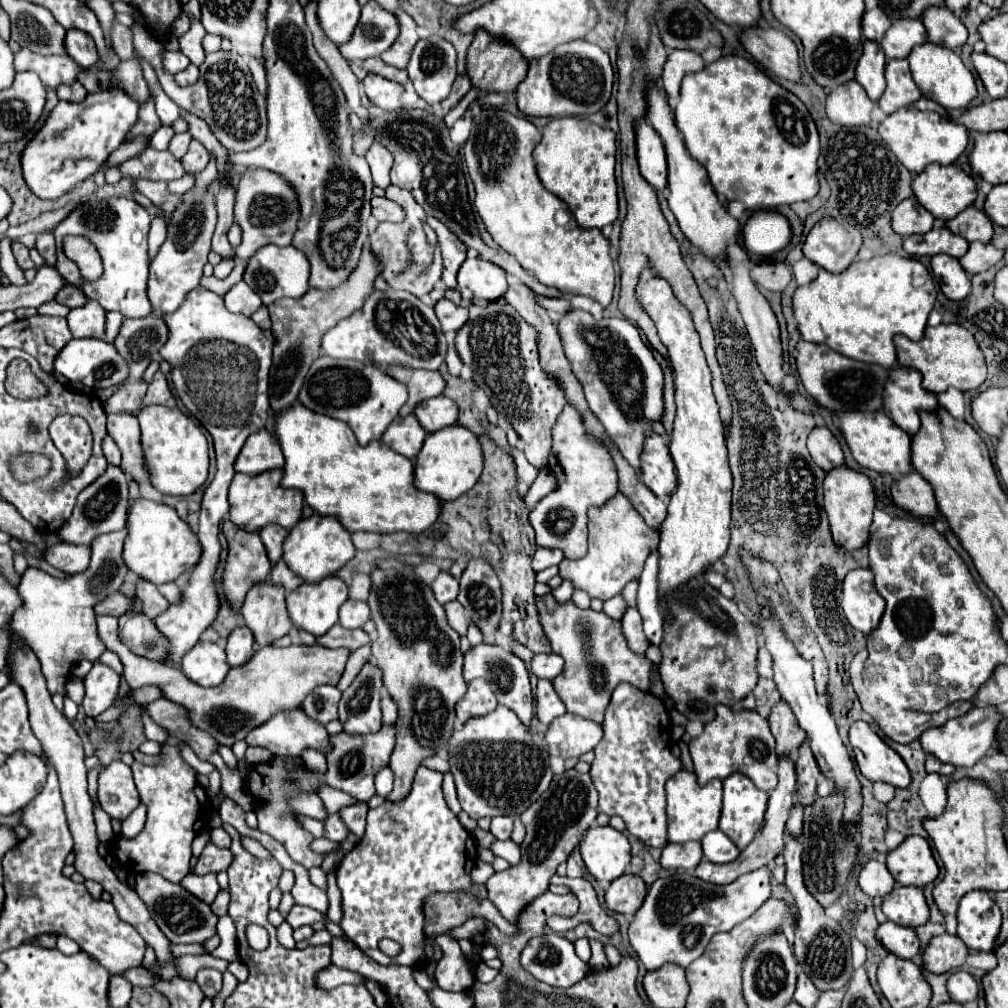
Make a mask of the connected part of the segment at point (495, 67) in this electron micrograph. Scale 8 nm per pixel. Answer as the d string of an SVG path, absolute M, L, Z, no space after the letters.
M478 30L466 54L466 74L470 78L472 88L480 92L514 92L518 84L526 78L526 70L528 64L518 50L514 50L506 42L498 42L490 38L484 30Z

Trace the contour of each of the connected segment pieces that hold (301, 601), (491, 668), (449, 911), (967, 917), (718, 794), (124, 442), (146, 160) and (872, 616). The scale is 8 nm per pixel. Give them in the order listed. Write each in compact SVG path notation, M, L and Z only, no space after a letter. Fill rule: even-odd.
M328 576L318 584L302 584L286 596L292 624L314 636L322 636L338 622L338 608L346 600L348 586L338 576Z
M478 644L476 648L468 650L468 654L464 656L464 680L470 682L472 678L484 678L488 680L498 698L498 704L514 710L518 714L518 718L522 720L524 726L530 728L532 724L532 688L530 688L530 678L528 678L528 670L526 664L514 656L512 652L506 652L504 648L500 648L498 644Z
M454 892L450 896L438 894L426 900L426 934L430 938L438 934L446 934L448 930L464 924L472 916L484 916L494 922L500 930L513 934L518 929L494 908L490 900L474 900L474 896L462 896L462 892Z
M974 890L958 904L958 938L970 950L990 952L1000 932L1000 908L988 892Z
M680 770L666 782L666 814L668 814L668 840L670 842L688 842L688 840L702 840L704 834L718 828L720 808L722 808L722 780L710 780L708 784L700 786L696 782L694 772Z
M108 414L108 434L114 438L122 452L122 472L134 482L142 484L150 480L150 472L144 462L140 444L140 426L136 416L130 414Z
M146 148L144 152L132 156L130 160L124 160L118 170L122 172L122 176L138 180L176 180L184 176L184 168L180 164L178 158L174 158L168 150L160 152L156 148Z
M852 570L846 574L842 610L848 622L864 634L870 634L878 626L884 600L874 588L874 574L870 570Z

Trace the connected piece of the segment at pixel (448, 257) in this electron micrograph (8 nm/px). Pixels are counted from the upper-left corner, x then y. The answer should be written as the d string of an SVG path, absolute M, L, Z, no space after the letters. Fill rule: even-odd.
M428 216L426 222L438 234L438 244L442 248L442 260L444 260L442 282L446 288L456 288L456 272L460 264L466 260L466 244L462 244L458 236L454 236L440 220L434 220L432 216Z

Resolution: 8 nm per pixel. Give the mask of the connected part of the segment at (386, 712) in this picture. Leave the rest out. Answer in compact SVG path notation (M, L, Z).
M390 696L382 698L382 724L384 726L394 726L396 724L396 704L392 702Z

